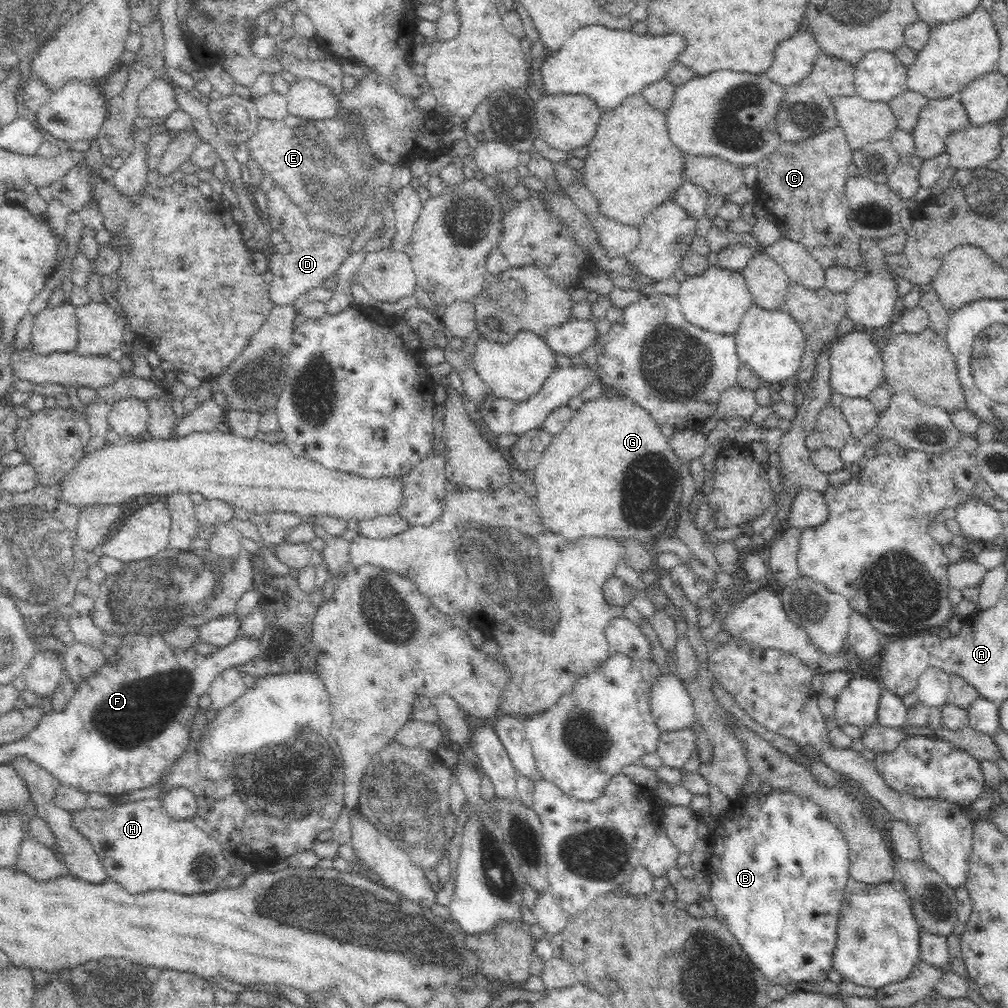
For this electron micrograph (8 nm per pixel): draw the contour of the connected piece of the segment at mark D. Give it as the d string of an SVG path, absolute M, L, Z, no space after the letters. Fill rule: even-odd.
M274 181L273 185L266 192L266 214L261 216L270 230L278 230L284 235L283 244L288 247L286 254L276 252L268 256L268 272L273 277L270 284L273 304L286 304L310 292L312 288L324 287L332 278L338 281L340 266L352 256L350 250L361 229L353 228L352 231L342 234L328 231L326 227L312 226L308 215L288 195L286 185L282 185L280 181Z

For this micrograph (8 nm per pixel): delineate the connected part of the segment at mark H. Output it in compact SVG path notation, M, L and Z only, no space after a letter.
M144 798L144 800L136 800L130 802L130 804L117 804L108 805L103 808L93 808L91 805L87 805L82 809L75 809L69 812L70 814L70 827L72 831L80 834L84 839L88 840L88 843L92 845L94 852L98 855L100 862L104 865L105 871L111 879L119 882L130 894L140 894L142 890L170 890L176 894L196 894L196 892L210 892L214 889L221 888L223 878L229 874L229 862L225 859L226 851L223 850L216 841L212 841L210 837L200 827L194 824L192 819L185 821L175 821L165 814L160 799L156 798Z

